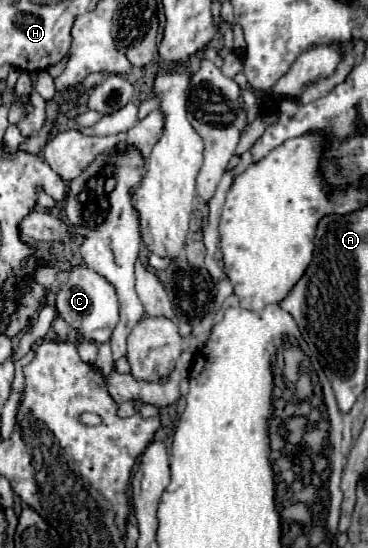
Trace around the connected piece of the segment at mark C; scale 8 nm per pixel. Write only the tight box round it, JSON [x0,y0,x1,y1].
[55,266,119,344]

